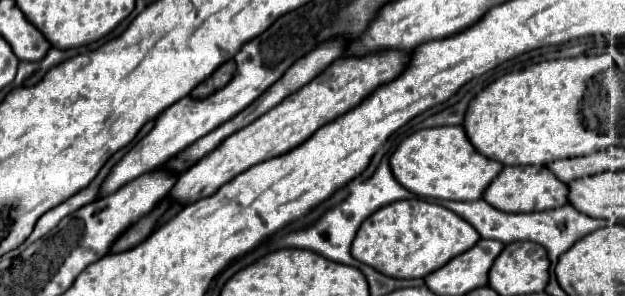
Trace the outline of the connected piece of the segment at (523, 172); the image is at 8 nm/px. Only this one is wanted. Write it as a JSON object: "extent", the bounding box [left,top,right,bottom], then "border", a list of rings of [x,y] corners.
{"extent":[484,166,568,210],"border":[[[506,166],[502,174],[488,186],[484,200],[490,200],[490,204],[498,206],[516,206],[516,208],[536,208],[536,210],[548,210],[548,208],[560,208],[568,202],[568,186],[560,182],[550,168],[538,168],[538,166]]]}

